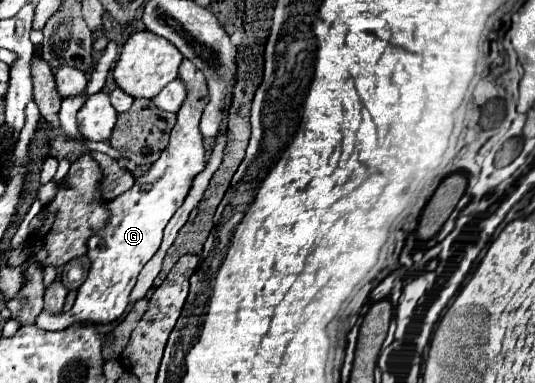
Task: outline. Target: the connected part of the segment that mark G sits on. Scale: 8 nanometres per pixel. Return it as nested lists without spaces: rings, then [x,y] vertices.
[[[188,58],[182,60],[178,78],[186,86],[186,100],[178,110],[178,122],[170,134],[170,142],[162,152],[160,160],[150,166],[146,174],[142,174],[130,190],[116,196],[106,204],[110,218],[104,228],[100,228],[86,244],[88,244],[88,258],[92,262],[88,278],[78,288],[78,298],[70,312],[50,314],[40,312],[36,318],[36,326],[42,330],[64,330],[74,322],[96,322],[108,324],[118,320],[130,304],[130,292],[136,284],[136,278],[142,266],[156,254],[162,242],[162,232],[170,222],[176,208],[182,206],[188,190],[192,186],[192,178],[200,174],[206,166],[206,148],[204,136],[200,134],[200,118],[202,110],[208,104],[208,88],[206,78],[192,66]]]

